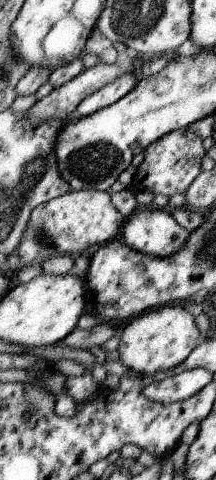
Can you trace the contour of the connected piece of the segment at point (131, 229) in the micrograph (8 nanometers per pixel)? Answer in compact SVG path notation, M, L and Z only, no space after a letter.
M167 208L137 209L124 220L120 240L133 251L151 257L169 257L177 253L189 237L189 232L175 223Z

